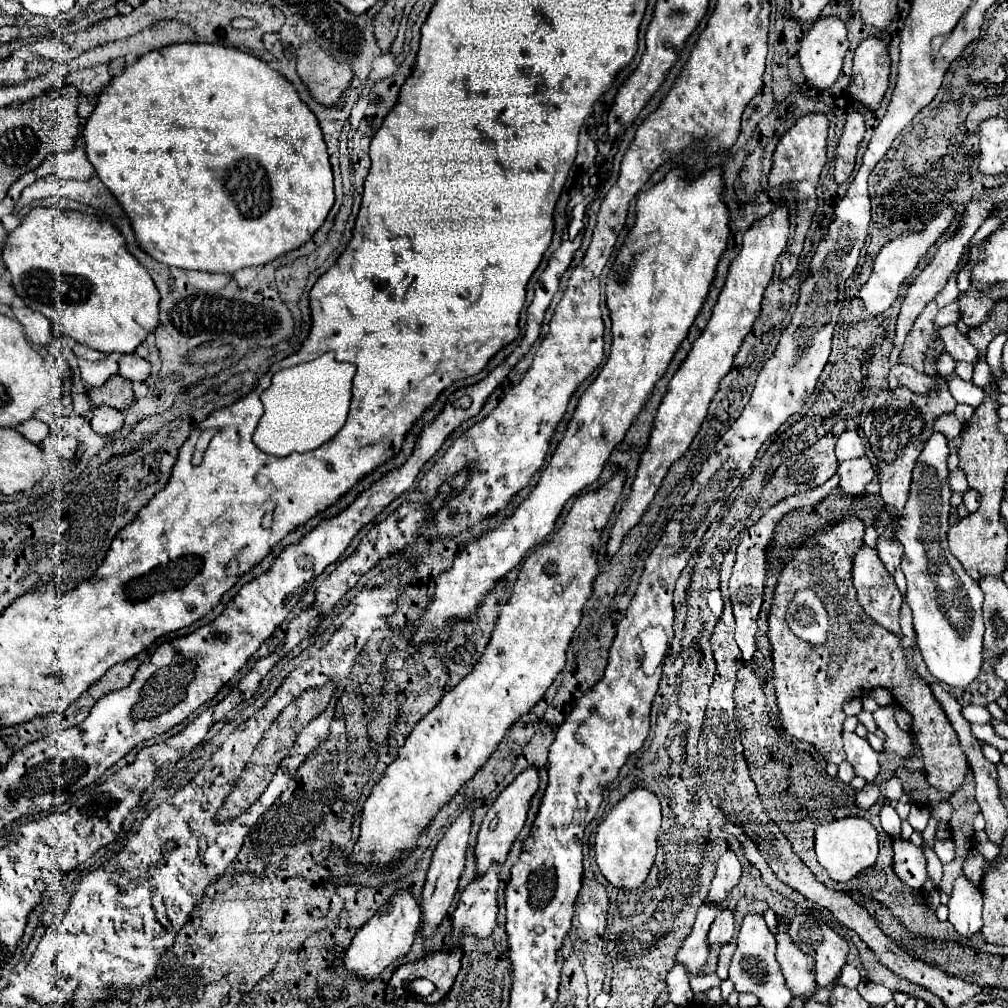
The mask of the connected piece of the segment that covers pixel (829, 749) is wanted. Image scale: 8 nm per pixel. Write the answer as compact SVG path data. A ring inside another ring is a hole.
M846 515L834 527L808 537L792 561L784 565L778 577L772 609L768 615L768 639L772 645L772 681L780 711L780 725L794 739L814 745L828 763L838 765L840 759L846 759L842 749L842 723L846 719L842 705L848 701L848 697L868 695L870 689L878 685L886 687L894 693L896 705L912 715L912 735L922 749L928 783L938 791L952 795L968 771L968 761L958 737L926 681L922 677L910 675L904 663L904 653L898 647L898 637L870 619L856 601L850 573L852 555L864 545L864 527L866 525L860 517ZM804 587L816 589L816 593L824 599L828 613L832 615L832 625L824 645L810 645L784 627L784 611L788 609L792 595ZM858 619L870 627L870 637L866 641L860 641L852 633L850 625Z

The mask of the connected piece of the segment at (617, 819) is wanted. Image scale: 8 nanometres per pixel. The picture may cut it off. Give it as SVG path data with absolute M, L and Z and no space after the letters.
M646 789L630 791L598 825L594 851L596 863L604 879L618 889L636 889L644 883L654 857L656 857L656 835L660 829L660 801Z

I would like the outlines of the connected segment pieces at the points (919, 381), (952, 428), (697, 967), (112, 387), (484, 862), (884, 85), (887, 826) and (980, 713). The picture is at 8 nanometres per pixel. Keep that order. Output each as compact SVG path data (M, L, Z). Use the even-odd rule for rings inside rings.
M896 363L890 369L890 377L888 377L888 387L896 389L896 387L906 387L910 391L916 391L920 395L926 395L928 391L932 391L934 387L934 377L928 377L908 365Z
M948 413L948 415L940 415L940 421L936 421L934 429L938 433L942 433L946 439L954 439L954 437L960 435L962 423L954 417L954 413Z
M706 903L706 907L700 907L690 935L684 939L682 947L678 949L676 963L682 965L690 977L700 975L704 965L706 965L706 959L708 959L708 941L706 941L708 927L712 925L712 919L716 919L718 911L720 911L720 907L708 907L708 903Z
M112 375L110 381L104 387L98 389L90 389L90 399L96 407L100 405L108 405L114 407L118 411L128 409L134 403L134 391L132 391L132 383L128 383L124 377L120 375Z
M528 767L498 795L494 805L488 809L486 817L482 819L478 837L476 837L476 849L474 849L474 853L476 853L476 877L484 875L490 865L494 865L494 863L502 865L506 861L506 855L508 855L512 843L516 841L518 833L524 827L530 799L536 793L536 789L538 789L538 771L536 771L536 767Z
M878 37L864 39L854 53L852 73L854 79L850 85L850 95L864 107L878 109L888 89L890 75L890 55L886 41Z
M884 805L882 811L880 811L880 825L882 829L892 837L892 839L898 839L900 837L900 817L896 813L896 809L892 805Z
M969 704L962 708L962 714L970 723L989 723L993 718L985 706Z

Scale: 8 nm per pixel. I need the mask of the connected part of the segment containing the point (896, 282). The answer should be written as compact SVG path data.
M948 205L928 225L924 225L924 229L920 229L920 231L904 231L902 235L894 237L892 241L888 241L880 249L880 253L876 255L876 263L874 263L874 271L872 271L870 279L860 287L860 299L864 301L866 311L872 317L880 317L882 313L886 313L888 307L898 299L900 287L914 273L914 269L918 267L918 263L924 259L926 251L946 233L946 229L950 227L950 223L954 221L954 215L956 215L956 209L952 205Z

